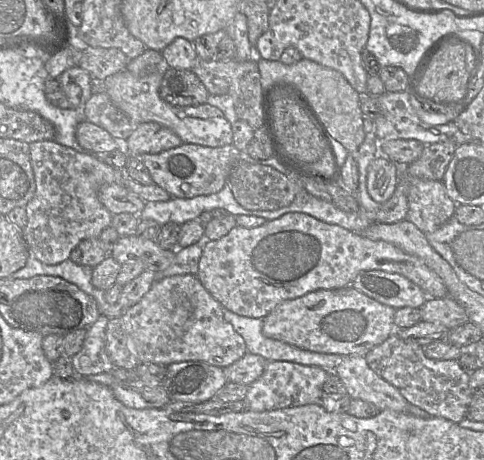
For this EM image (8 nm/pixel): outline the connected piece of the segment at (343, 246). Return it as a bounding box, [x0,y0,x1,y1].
[197,212,448,319]

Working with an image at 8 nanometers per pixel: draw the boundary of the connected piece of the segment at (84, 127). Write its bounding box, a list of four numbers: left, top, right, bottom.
[76,119,122,154]

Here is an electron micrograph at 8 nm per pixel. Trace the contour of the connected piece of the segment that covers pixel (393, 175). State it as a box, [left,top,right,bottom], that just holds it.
[367,156,397,203]

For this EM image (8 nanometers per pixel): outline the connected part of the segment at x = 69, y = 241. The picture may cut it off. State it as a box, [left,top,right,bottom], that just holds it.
[22,140,172,265]

